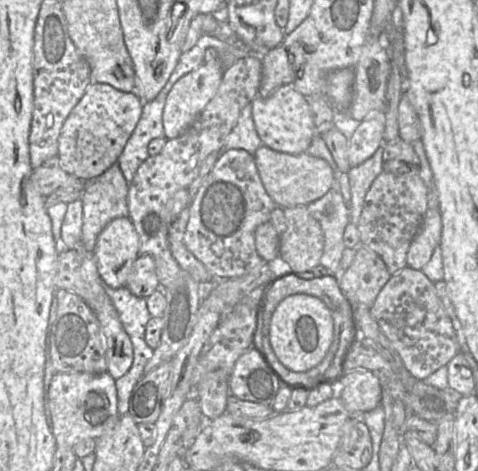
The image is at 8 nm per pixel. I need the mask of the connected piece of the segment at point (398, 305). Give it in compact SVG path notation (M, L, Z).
M409 266L392 274L369 309L406 369L418 380L423 380L436 370L447 366L461 347L452 319L437 295L435 282L421 269Z

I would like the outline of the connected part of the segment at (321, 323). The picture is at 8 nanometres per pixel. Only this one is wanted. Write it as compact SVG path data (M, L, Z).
M308 294L285 297L272 314L269 341L278 360L289 370L308 371L326 356L333 341L335 330L339 332L339 319L319 298Z

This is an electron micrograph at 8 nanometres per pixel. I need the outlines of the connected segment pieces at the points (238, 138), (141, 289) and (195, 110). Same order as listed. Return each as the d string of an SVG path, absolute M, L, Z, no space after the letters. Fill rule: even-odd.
M251 104L245 106L237 120L236 125L227 136L222 149L244 149L250 154L263 146L253 122Z
M148 254L137 256L128 275L126 287L132 294L142 298L148 297L160 288L152 256Z
M218 55L218 60L204 62L196 70L182 76L173 85L167 95L162 115L164 136L167 139L180 136L194 123L208 102L215 96L223 73Z

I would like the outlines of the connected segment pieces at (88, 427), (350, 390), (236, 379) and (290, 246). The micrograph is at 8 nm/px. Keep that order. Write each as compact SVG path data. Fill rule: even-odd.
M55 372L45 391L45 414L57 448L72 448L85 439L109 432L119 419L115 379L104 373Z
M366 369L345 373L341 380L341 399L348 410L365 413L380 405L382 388L376 375Z
M253 345L236 360L229 376L230 395L271 405L284 381Z
M307 206L283 208L286 229L279 238L279 257L287 264L290 272L301 273L320 264L324 248L324 234L319 222L308 212Z

